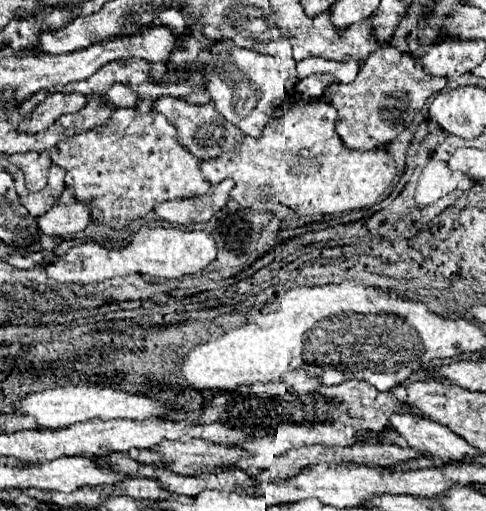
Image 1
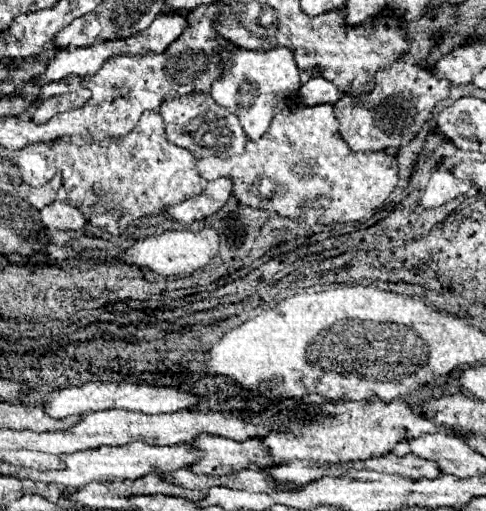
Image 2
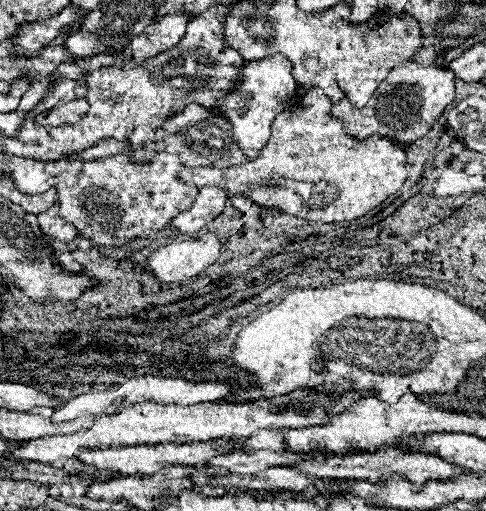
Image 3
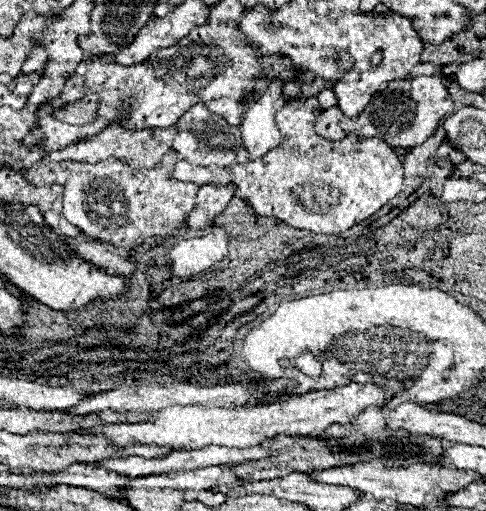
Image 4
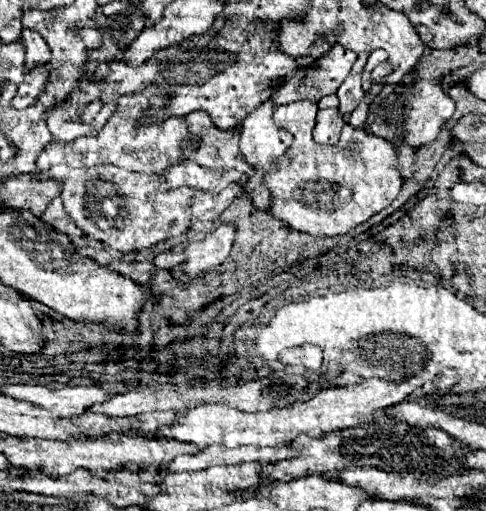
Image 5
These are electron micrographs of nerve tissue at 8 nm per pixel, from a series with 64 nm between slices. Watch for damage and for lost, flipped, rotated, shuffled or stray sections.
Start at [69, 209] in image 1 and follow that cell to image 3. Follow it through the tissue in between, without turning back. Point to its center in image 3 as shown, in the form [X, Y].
[51, 223]

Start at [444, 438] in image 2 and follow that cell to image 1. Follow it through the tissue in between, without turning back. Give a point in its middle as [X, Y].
[423, 435]

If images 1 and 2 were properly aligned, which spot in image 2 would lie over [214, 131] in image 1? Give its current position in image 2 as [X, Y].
[214, 124]

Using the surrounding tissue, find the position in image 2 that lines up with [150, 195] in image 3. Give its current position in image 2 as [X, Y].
[155, 189]

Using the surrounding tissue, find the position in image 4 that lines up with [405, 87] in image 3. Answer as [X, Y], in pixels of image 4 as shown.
[400, 93]

